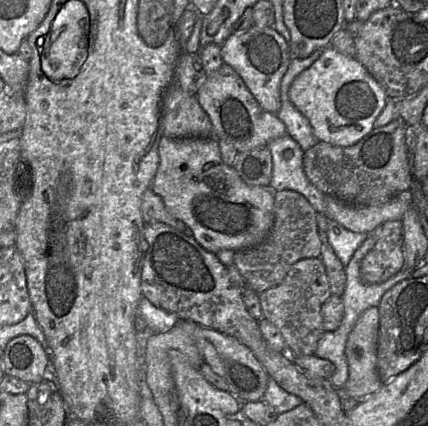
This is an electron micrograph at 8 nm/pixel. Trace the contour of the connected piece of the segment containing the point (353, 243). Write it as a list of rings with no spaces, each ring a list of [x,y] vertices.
[[[328,219],[327,237],[336,256],[346,267],[354,252],[367,238],[367,233],[348,230],[338,222]]]

